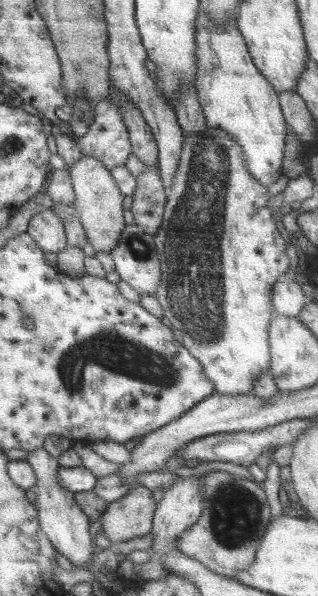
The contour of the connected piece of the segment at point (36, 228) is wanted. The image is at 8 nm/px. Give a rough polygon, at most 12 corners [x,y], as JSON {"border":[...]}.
{"border":[[35,213],[28,231],[45,252],[70,247],[62,216]]}

